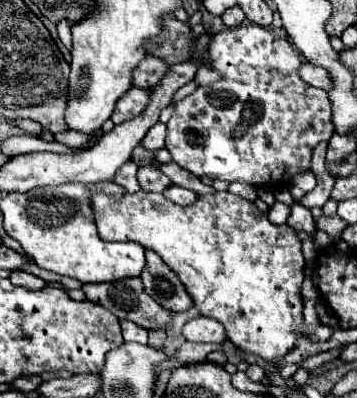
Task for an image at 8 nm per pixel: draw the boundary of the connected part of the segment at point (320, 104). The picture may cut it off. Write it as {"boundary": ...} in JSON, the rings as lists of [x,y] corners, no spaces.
{"boundary":[[[240,25],[212,37],[210,61],[214,69],[224,75],[224,79],[198,87],[192,95],[174,105],[166,135],[166,149],[170,149],[172,159],[196,177],[206,175],[210,179],[250,183],[254,187],[284,183],[302,169],[310,169],[312,149],[320,141],[332,137],[334,125],[328,93],[310,87],[300,79],[296,67],[302,61],[292,45],[274,37],[264,27]]]}

